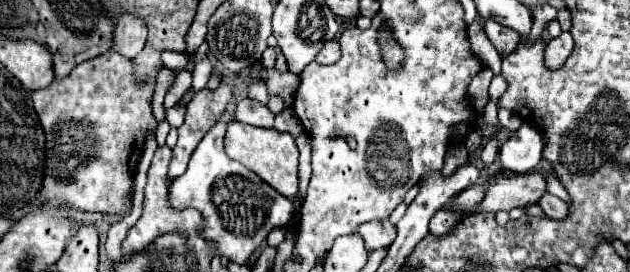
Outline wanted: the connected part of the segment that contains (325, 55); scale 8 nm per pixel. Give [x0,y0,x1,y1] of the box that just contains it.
[316,40,340,64]

